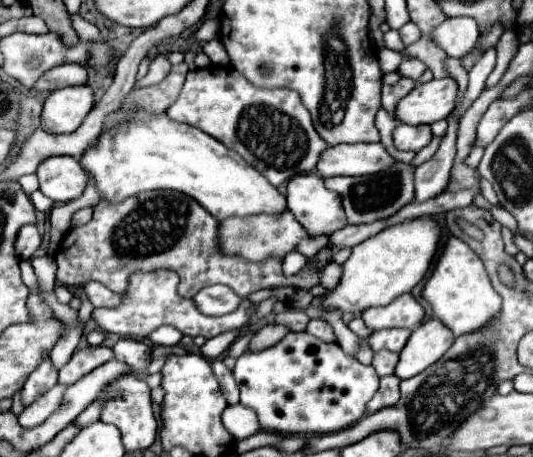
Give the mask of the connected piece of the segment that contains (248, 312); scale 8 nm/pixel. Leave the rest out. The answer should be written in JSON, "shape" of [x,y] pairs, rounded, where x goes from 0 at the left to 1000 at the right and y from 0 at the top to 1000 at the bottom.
{"shape":[[[293,589],[285,595],[255,595],[244,602],[246,619],[242,621],[229,663],[210,676],[176,676],[173,681],[173,702],[180,707],[184,720],[218,729],[225,737],[251,737],[251,742],[274,742],[293,716],[300,711],[323,711],[338,720],[345,733],[379,733],[386,742],[405,737],[420,724],[439,724],[450,716],[462,716],[473,689],[480,685],[480,667],[469,654],[458,654],[443,681],[420,689],[420,694],[386,694],[379,689],[360,654],[341,654],[330,641],[334,624],[334,600],[323,589]]]}

